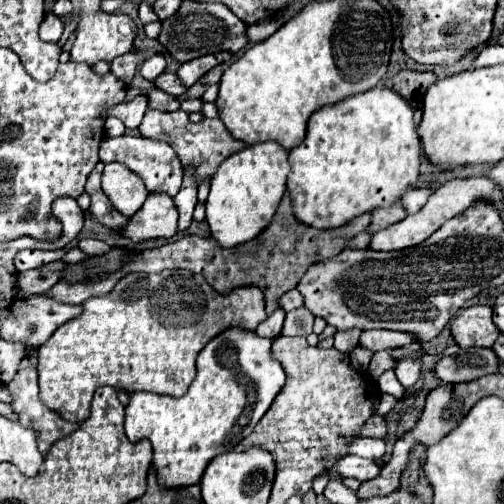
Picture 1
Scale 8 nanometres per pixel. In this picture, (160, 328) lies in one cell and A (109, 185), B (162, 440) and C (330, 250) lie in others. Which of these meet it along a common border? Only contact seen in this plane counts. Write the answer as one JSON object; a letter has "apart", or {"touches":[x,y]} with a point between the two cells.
{"A":"apart","B":{"touches":[195,365]},"C":{"touches":[232,289]}}

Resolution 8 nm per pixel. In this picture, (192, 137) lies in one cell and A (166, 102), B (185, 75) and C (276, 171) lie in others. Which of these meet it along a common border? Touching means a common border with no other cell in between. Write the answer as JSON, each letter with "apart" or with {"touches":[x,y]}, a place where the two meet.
{"A":{"touches":[162,111]},"B":"apart","C":{"touches":[225,159]}}

